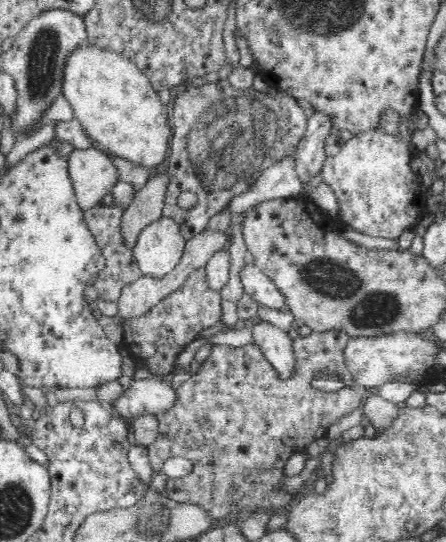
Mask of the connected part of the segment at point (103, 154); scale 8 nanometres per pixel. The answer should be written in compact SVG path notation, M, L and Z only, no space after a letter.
M93 144L87 149L74 149L68 156L76 198L83 209L89 209L95 203L101 202L107 193L112 193L119 181L119 169L113 164L109 152Z

